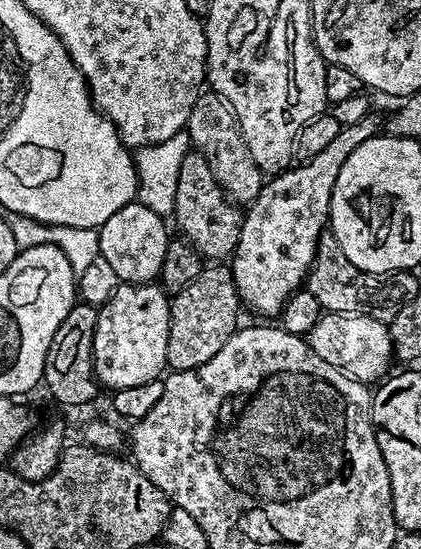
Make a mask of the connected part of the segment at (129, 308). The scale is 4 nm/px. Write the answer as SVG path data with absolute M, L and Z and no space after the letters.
M121 283L105 304L98 306L99 318L93 335L93 363L100 386L108 390L137 387L141 383L160 380L168 368L167 348L169 347L169 319L171 303L168 294L158 284L128 285Z

